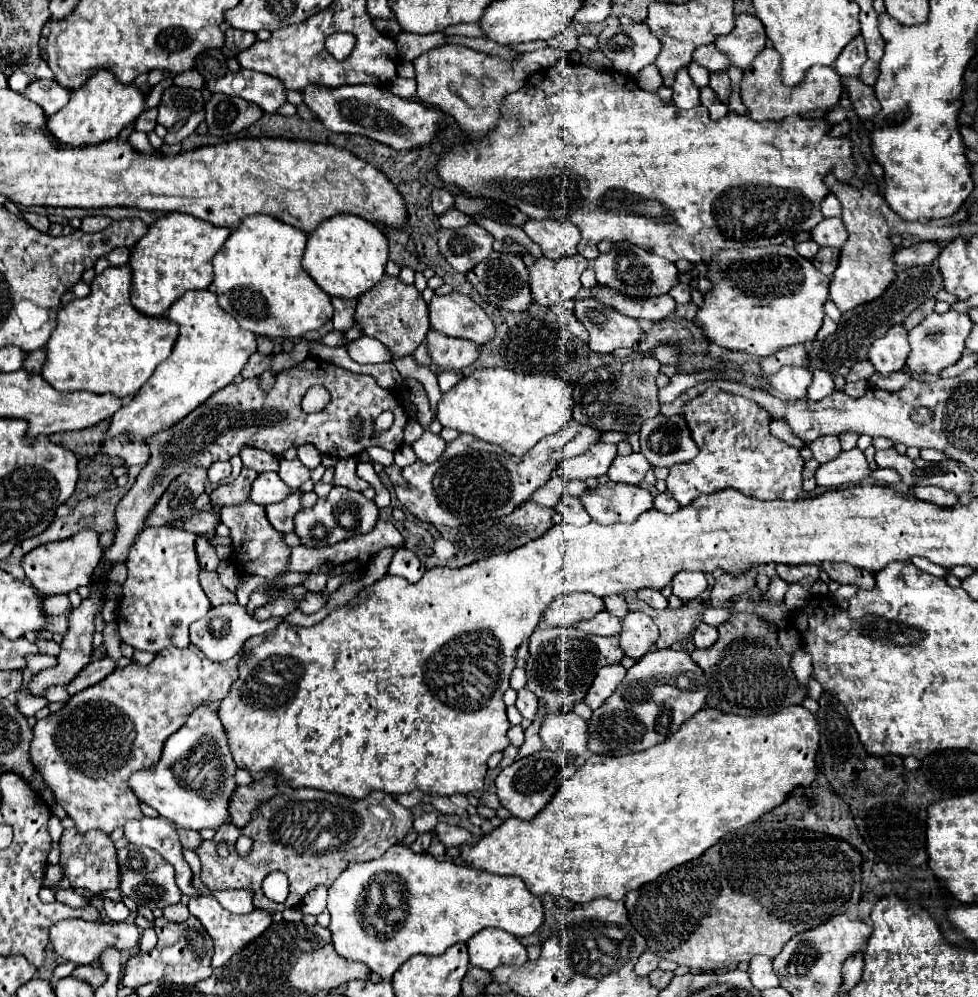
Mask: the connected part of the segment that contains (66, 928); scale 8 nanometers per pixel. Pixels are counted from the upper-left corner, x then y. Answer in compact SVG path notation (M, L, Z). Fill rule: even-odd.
M63 919L55 925L51 925L49 929L49 941L53 945L53 951L65 959L71 961L75 965L89 965L89 963L97 963L99 953L113 945L117 949L131 949L137 945L141 933L137 929L135 923L131 921L123 921L123 923L91 923L91 921L83 921L83 919Z

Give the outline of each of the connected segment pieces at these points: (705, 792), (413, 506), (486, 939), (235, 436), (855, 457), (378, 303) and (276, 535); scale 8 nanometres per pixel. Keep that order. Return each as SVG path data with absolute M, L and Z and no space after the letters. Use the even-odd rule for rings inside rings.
M791 705L775 715L769 717L737 717L731 713L721 713L715 709L703 709L699 713L695 713L691 719L687 719L687 723L683 723L683 727L671 735L669 739L665 739L663 743L659 743L657 747L651 747L647 751L641 753L631 753L631 755L623 755L623 757L607 757L607 755L593 755L585 761L585 765L581 765L573 777L569 777L559 791L553 795L553 799L547 803L547 807L535 815L535 819L515 819L509 817L505 819L497 829L493 829L489 835L483 835L479 841L471 843L463 843L459 845L459 857L463 859L463 865L479 869L479 871L487 871L487 873L495 873L495 875L517 875L525 881L527 889L539 897L543 895L553 895L553 897L565 897L571 903L591 903L599 897L607 897L613 901L623 899L629 891L635 891L639 887L643 887L649 881L655 881L659 875L667 873L669 869L687 863L695 857L701 857L711 845L715 845L725 833L743 827L745 823L753 823L757 821L763 813L771 811L773 807L781 805L787 797L787 793L791 789L795 789L797 785L811 785L811 781L815 779L815 751L819 747L819 727L815 717L803 709L801 705Z
M573 419L555 435L543 437L521 459L507 455L501 447L483 443L473 435L459 435L455 441L447 443L447 449L435 463L425 465L415 461L401 469L405 485L395 485L395 495L409 509L409 513L433 525L459 527L477 523L481 519L485 521L491 517L509 515L521 503L529 501L531 495L551 479L555 467L563 459L583 455L583 451L599 443L601 435L603 433L595 431L595 427L587 427Z
M483 929L475 933L467 941L467 949L471 965L485 971L493 971L503 963L521 965L527 961L527 951L517 937L499 929Z
M307 359L291 369L285 369L277 375L277 381L269 393L261 391L255 379L245 379L239 385L231 383L223 391L211 395L207 403L203 403L199 409L191 411L181 423L175 427L153 435L147 445L151 449L151 459L139 473L137 481L129 489L129 493L119 501L117 507L117 531L115 531L115 543L105 553L105 563L111 565L115 561L125 561L129 547L133 545L135 537L143 531L143 523L153 509L153 505L159 501L163 491L169 487L171 479L181 475L187 467L203 465L209 467L213 461L227 461L229 457L237 455L243 445L259 447L267 453L273 453L277 457L283 455L289 447L299 447L305 443L315 445L323 455L347 459L353 457L373 445L385 447L389 451L397 451L403 445L403 429L407 423L407 413L401 407L397 395L393 391L387 391L375 383L371 375L351 373L343 367L331 365L327 361L319 359ZM309 361L313 367L309 367ZM313 385L323 385L331 393L329 405L319 413L303 413L301 411L301 397L305 391ZM391 409L395 415L393 425L383 431L375 433L375 419L385 411ZM353 417L363 419L363 433L357 441L349 437L349 423Z
M851 449L851 451L843 451L837 459L821 463L817 473L815 473L815 481L819 487L825 489L837 489L837 487L849 487L849 485L857 485L863 479L867 479L871 473L865 455L859 449Z
M385 273L371 291L365 291L357 299L355 325L361 327L363 335L381 341L393 357L407 357L423 343L429 331L429 311L415 285L407 285L399 277Z
M249 499L241 505L227 505L221 509L221 521L231 529L233 553L229 561L237 567L239 573L253 573L265 579L273 579L277 573L283 573L291 549L283 543L283 533L273 529L267 521L263 505L251 503Z

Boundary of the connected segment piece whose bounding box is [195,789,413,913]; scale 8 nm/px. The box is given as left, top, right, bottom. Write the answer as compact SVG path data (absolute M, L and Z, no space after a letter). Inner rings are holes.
M295 789L287 795L279 793L271 797L267 803L259 803L255 815L251 815L251 823L243 829L223 823L215 837L203 841L195 853L201 859L201 881L209 891L251 889L255 893L253 905L267 913L275 913L287 907L297 907L317 885L331 887L349 863L363 863L381 857L389 847L397 845L411 827L411 811L385 791L375 791L363 799L345 799L345 795L331 795L319 789ZM323 833L329 833L331 839L325 839L325 843L319 845ZM241 835L253 839L253 847L245 857L235 849L235 841ZM219 841L229 845L227 859L221 859L215 851ZM273 871L285 873L291 885L289 897L283 903L267 899L261 891L263 879Z

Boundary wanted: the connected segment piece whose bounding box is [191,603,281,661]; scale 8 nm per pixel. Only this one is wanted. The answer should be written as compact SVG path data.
M237 603L235 605L219 605L219 607L211 607L203 619L199 619L191 625L191 643L197 645L213 661L227 661L241 651L243 641L247 637L267 633L267 631L275 629L279 623L281 623L281 617L271 617L271 619L259 623L253 615L247 613L245 607L241 607Z

